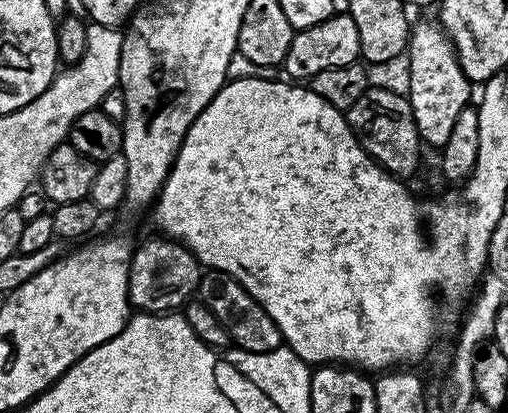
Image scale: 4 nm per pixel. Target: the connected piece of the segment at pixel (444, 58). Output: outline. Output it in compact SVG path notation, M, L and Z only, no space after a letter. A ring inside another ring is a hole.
M416 25L412 29L409 39L410 54L411 75L407 78L405 94L411 100L417 132L426 145L428 142L435 148L442 148L453 133L453 123L456 122L457 116L461 116L464 107L471 100L473 84L465 76L454 47L438 25Z

